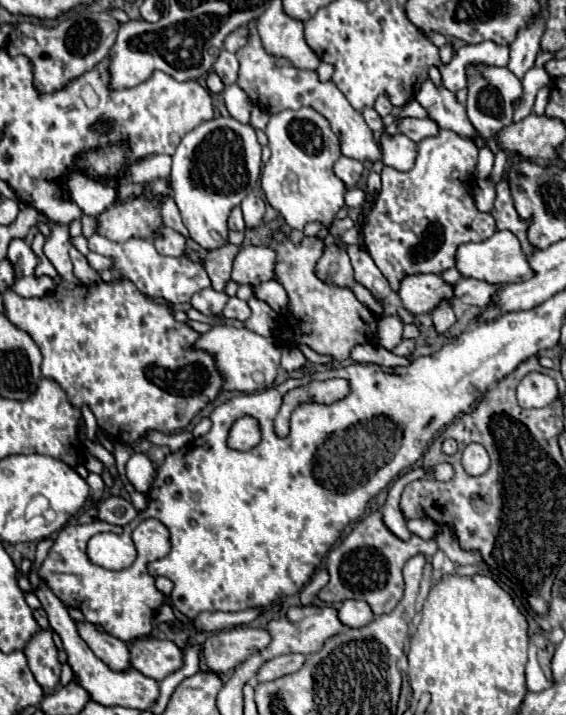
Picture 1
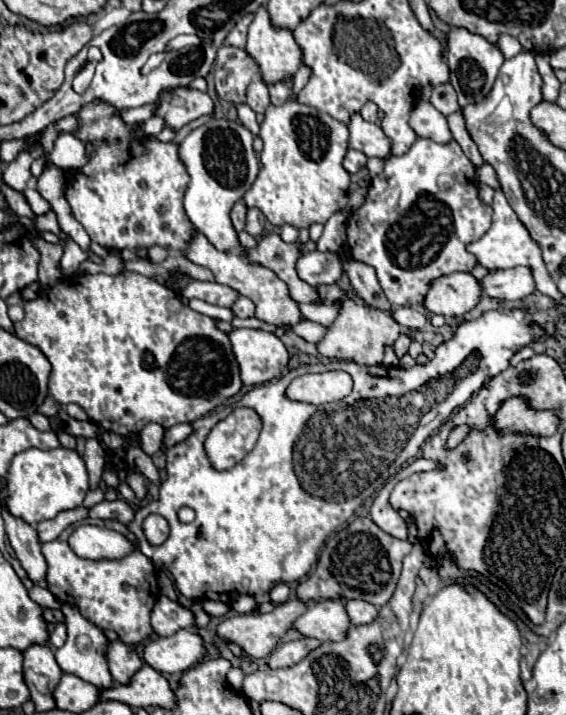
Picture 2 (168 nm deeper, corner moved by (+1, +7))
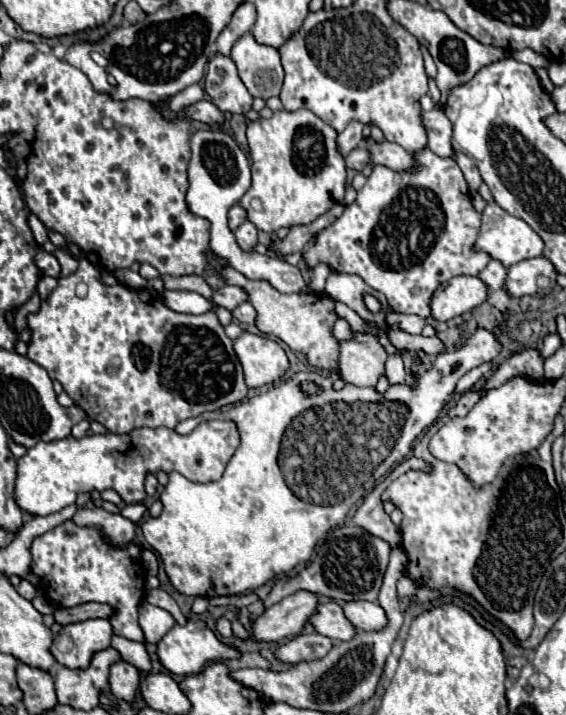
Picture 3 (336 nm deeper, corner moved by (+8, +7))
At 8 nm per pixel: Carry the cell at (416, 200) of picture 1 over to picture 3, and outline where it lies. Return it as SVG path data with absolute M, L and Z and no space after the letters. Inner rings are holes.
M428 147L420 149L414 153L414 171L396 171L396 169L390 169L386 165L376 165L372 175L368 177L366 185L358 191L358 197L352 205L346 205L344 213L332 223L332 227L326 227L320 235L318 235L318 241L314 245L310 245L306 251L304 251L304 261L314 267L318 265L320 261L322 263L328 263L332 267L332 271L342 271L342 273L358 273L372 289L380 291L386 295L388 299L388 305L394 309L394 311L400 311L400 313L414 313L414 315L420 315L420 317L430 317L430 297L432 293L438 289L438 285L442 281L448 281L456 275L478 275L490 259L482 259L480 253L474 253L472 247L474 247L474 241L478 237L478 229L480 229L480 213L472 207L472 201L470 201L470 191L468 191L468 183L458 167L458 163L452 159L452 157L440 157L436 153L432 153Z

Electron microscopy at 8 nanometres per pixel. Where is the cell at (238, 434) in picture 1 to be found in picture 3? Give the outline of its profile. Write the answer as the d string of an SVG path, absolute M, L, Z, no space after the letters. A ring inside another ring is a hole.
M204 421L186 437L178 435L174 429L158 427L158 429L134 429L132 433L126 433L126 435L106 433L106 435L86 435L82 439L66 437L62 441L38 443L36 447L30 447L26 455L16 459L18 477L14 487L14 499L22 511L30 515L42 515L42 517L72 505L78 493L92 491L92 489L98 489L98 491L114 489L126 503L142 503L146 497L146 491L144 491L146 473L156 473L158 469L162 469L162 471L178 471L186 479L198 481L198 483L218 481L228 461L236 453L238 445L240 445L240 433L234 421Z

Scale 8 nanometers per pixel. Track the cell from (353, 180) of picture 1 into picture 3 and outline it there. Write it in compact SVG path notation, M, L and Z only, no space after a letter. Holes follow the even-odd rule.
M356 147L352 149L348 155L346 155L346 167L348 169L356 169L356 171L362 171L364 165L370 161L370 155L364 147Z

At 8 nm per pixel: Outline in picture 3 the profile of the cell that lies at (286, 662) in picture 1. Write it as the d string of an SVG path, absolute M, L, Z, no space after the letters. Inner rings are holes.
M310 633L310 635L296 635L288 643L282 643L274 649L274 657L282 663L300 663L300 661L312 661L324 657L332 649L332 639Z

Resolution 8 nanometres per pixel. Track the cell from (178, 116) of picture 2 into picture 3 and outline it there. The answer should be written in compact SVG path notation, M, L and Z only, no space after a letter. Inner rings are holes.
M206 99L184 107L184 115L190 119L196 119L196 121L202 121L202 123L220 123L224 119L224 115L218 111L218 107Z

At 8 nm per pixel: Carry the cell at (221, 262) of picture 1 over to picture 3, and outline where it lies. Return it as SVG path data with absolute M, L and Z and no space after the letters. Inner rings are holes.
M162 275L164 289L182 289L182 291L196 291L202 297L210 301L212 297L212 287L204 281L200 275L182 275L182 277L172 277L172 275Z

